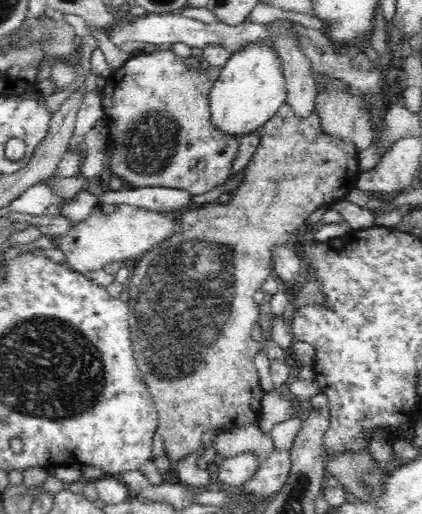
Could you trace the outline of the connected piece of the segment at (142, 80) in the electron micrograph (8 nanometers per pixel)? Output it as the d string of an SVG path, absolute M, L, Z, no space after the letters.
M173 50L134 54L106 79L101 90L104 117L108 127L111 150L107 166L112 175L122 179L132 188L167 187L184 189L192 196L215 189L232 176L232 163L238 154L239 138L219 131L211 123L209 111L210 89L217 81L221 68L189 69L188 57L181 57Z

